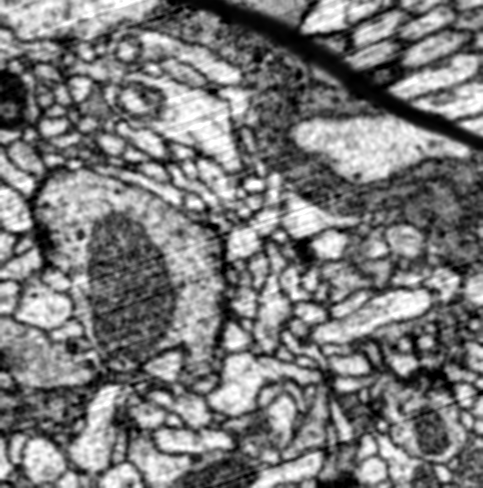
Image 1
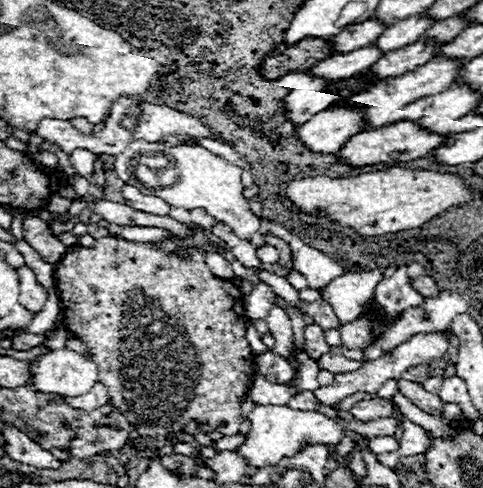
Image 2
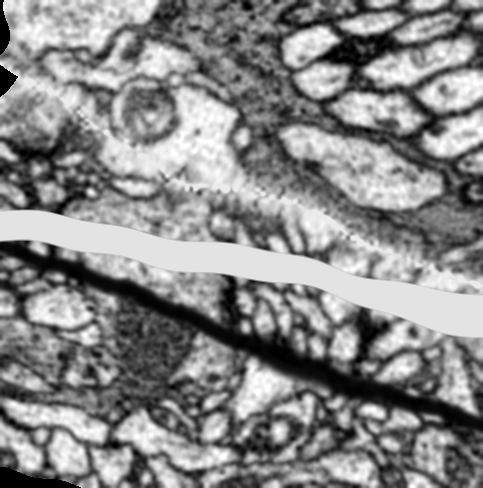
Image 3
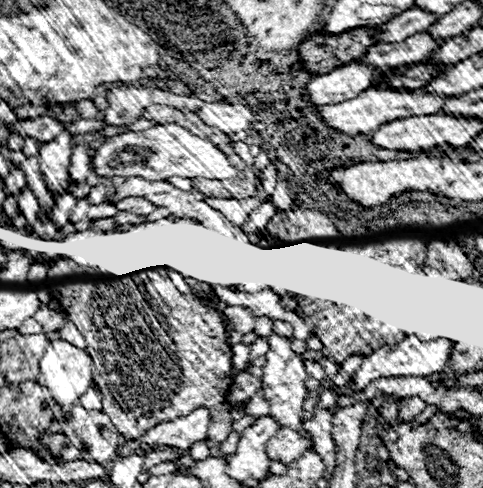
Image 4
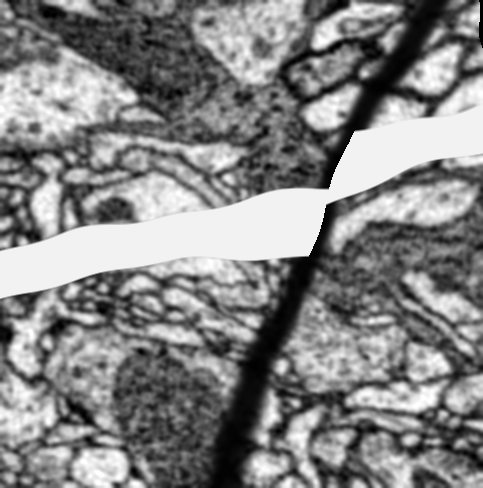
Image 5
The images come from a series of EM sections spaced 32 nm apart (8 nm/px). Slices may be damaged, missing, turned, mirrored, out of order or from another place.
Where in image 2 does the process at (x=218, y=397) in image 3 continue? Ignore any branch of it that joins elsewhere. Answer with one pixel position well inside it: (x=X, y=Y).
(x=227, y=444)

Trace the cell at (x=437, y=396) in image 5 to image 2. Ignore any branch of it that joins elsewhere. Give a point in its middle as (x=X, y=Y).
(x=419, y=351)

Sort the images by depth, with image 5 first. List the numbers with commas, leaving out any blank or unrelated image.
5, 4, 1, 2, 3

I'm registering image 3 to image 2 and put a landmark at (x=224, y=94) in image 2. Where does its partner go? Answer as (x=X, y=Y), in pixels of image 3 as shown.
(x=230, y=29)

